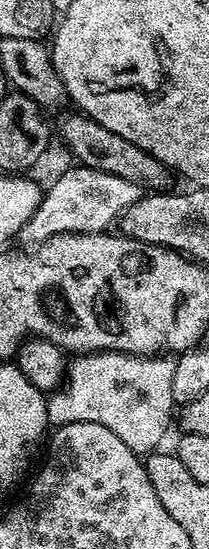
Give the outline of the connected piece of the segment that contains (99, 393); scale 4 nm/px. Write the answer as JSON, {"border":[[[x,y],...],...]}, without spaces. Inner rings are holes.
{"border":[[[113,350],[73,357],[67,363],[62,385],[48,398],[48,421],[53,427],[65,426],[71,422],[102,424],[102,428],[110,428],[110,432],[114,432],[114,436],[118,436],[118,440],[122,440],[126,448],[147,456],[159,447],[156,445],[163,440],[164,433],[168,430],[168,421],[171,418],[173,421],[174,418],[172,388],[175,367],[175,361],[168,356],[119,354]]]}

